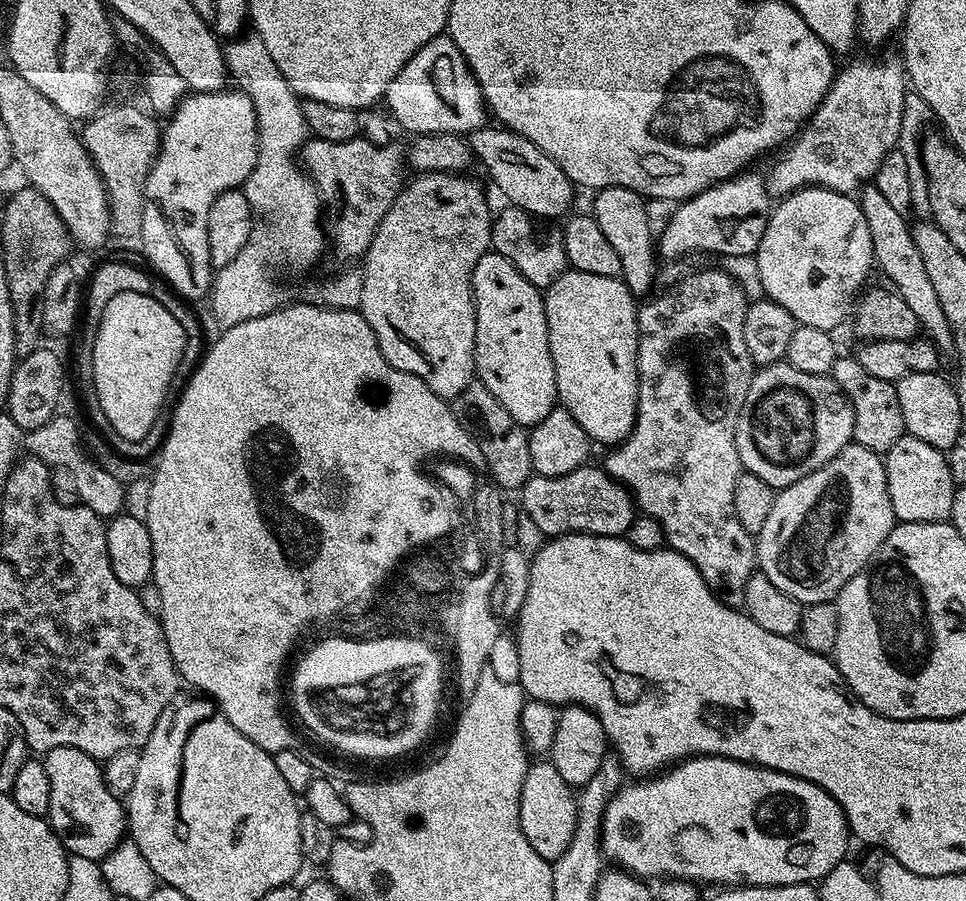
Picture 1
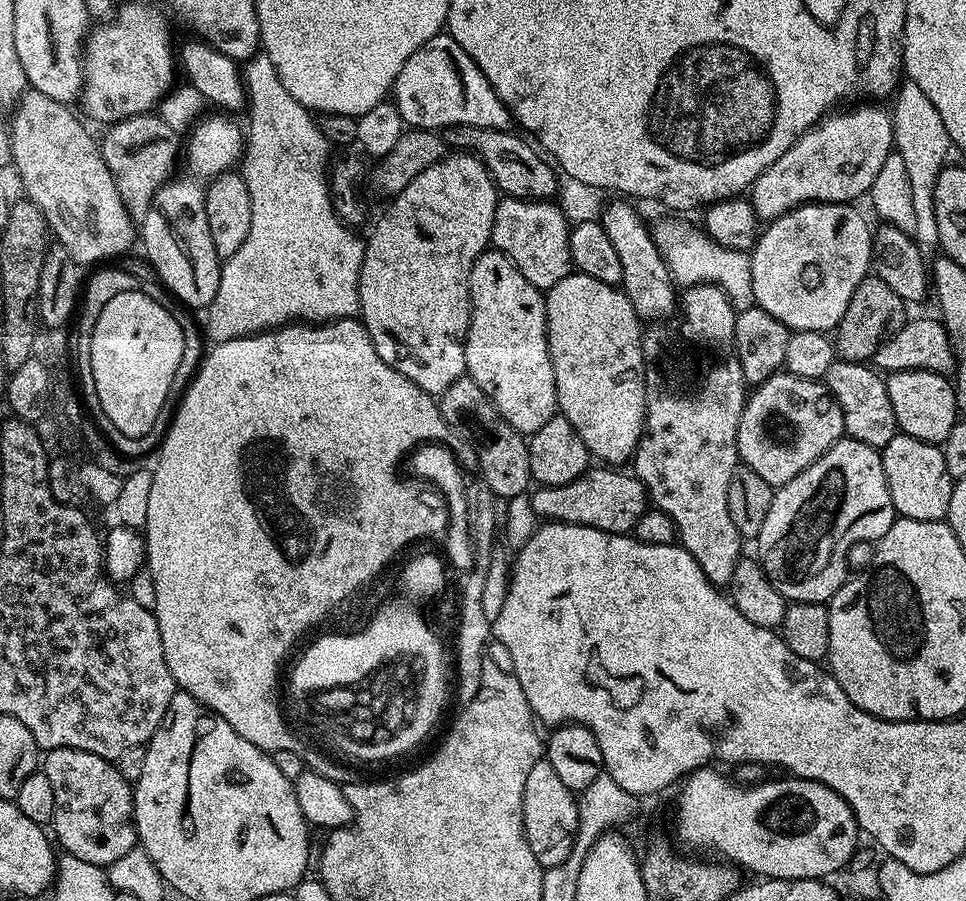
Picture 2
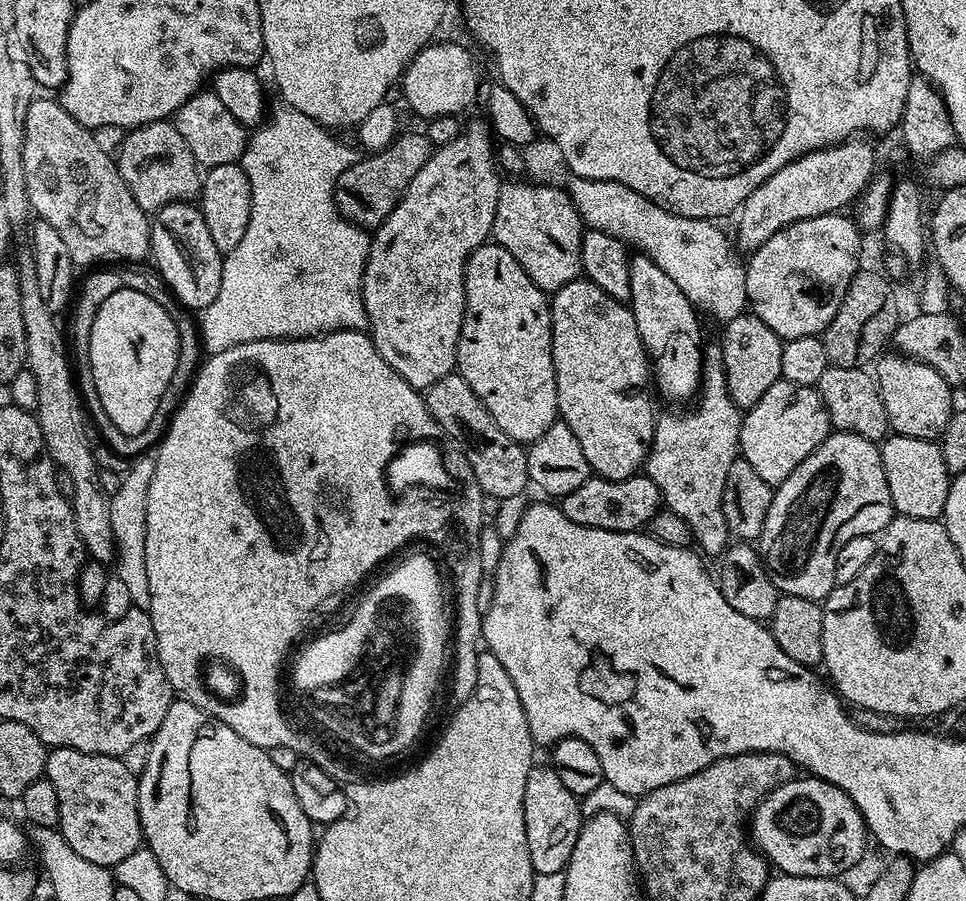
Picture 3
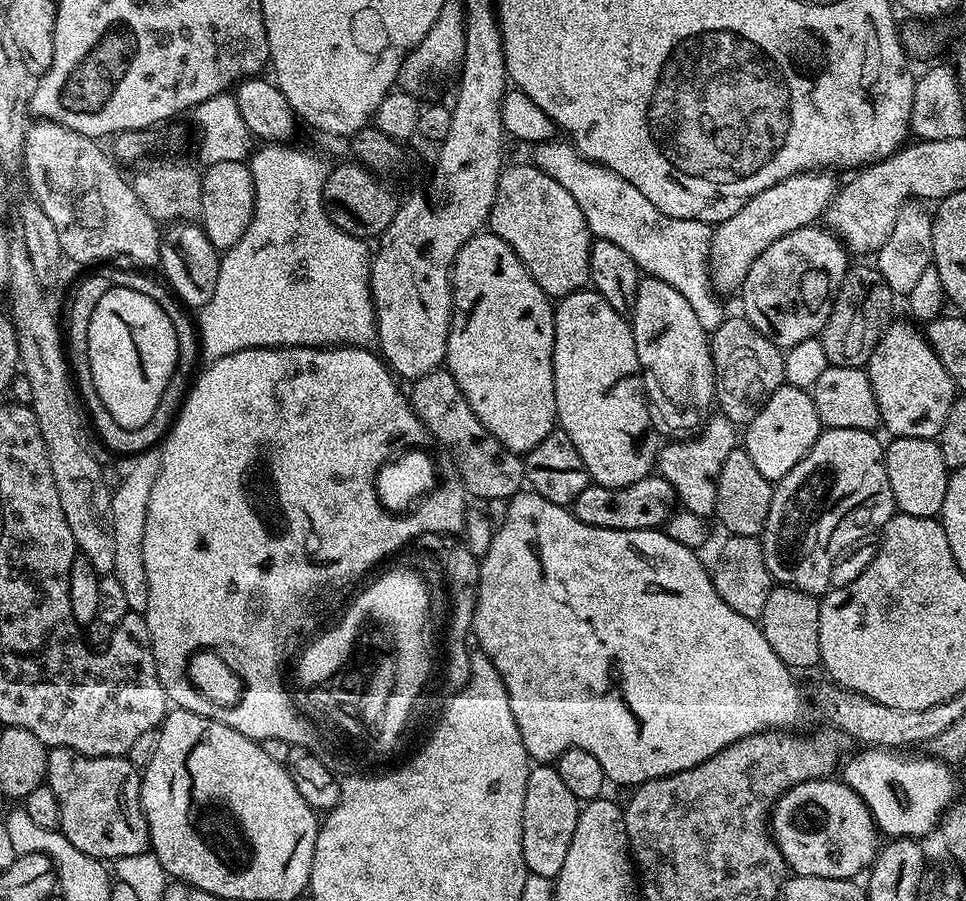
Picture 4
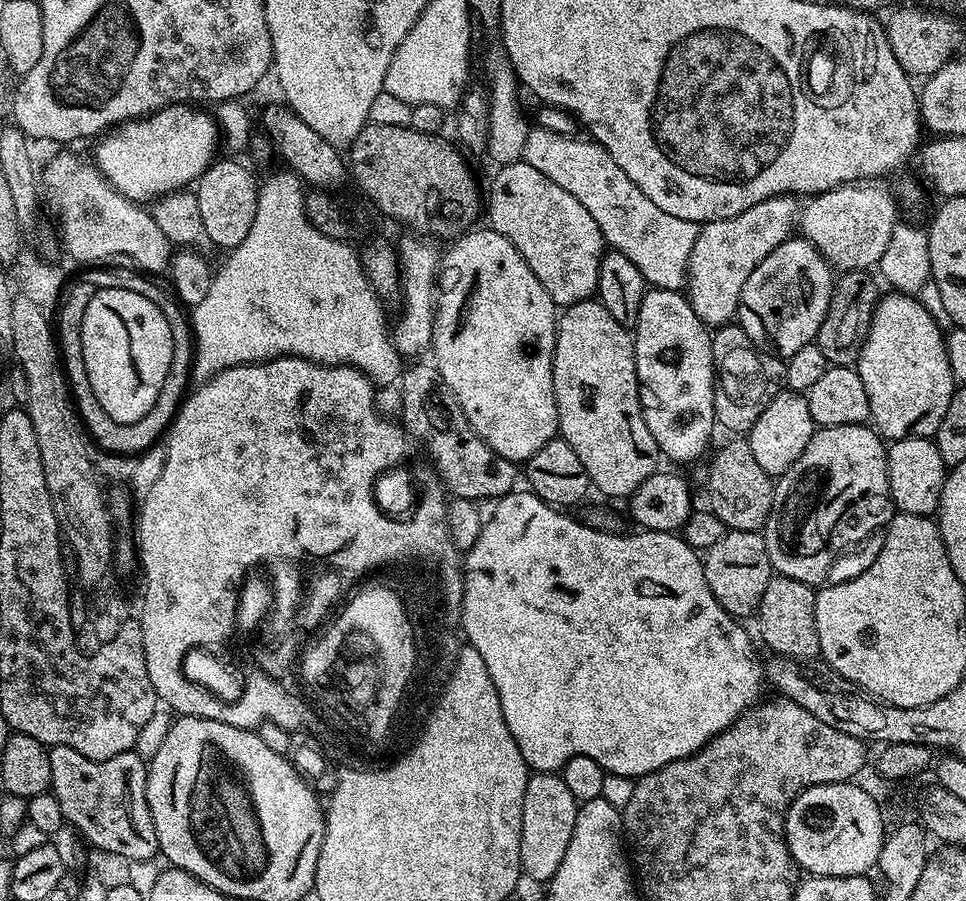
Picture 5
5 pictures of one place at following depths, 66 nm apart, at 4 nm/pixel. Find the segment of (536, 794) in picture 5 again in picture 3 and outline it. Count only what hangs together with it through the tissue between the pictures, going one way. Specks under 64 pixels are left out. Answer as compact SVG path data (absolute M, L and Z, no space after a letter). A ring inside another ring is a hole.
M533 766L530 778L526 778L524 821L526 846L530 850L530 862L536 875L563 872L570 862L570 854L574 854L574 842L578 842L582 823L581 801L570 794L570 790L566 790L551 766Z

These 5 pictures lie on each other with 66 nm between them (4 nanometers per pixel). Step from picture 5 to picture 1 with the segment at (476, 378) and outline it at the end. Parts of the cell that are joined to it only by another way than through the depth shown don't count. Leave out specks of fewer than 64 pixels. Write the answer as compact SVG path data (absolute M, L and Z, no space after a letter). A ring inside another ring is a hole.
M491 250L485 252L483 258L478 262L478 266L474 266L474 274L472 275L472 297L476 303L476 371L479 383L486 386L486 390L490 390L490 394L494 394L494 398L498 398L498 402L502 402L502 406L506 406L506 410L510 410L510 418L514 418L519 424L531 426L542 422L542 418L546 418L546 414L550 414L550 410L557 407L558 397L556 394L556 379L554 378L554 362L550 358L550 342L548 341L548 331L546 330L546 314L544 313L544 297L541 289L535 288L530 281L517 270L502 254Z

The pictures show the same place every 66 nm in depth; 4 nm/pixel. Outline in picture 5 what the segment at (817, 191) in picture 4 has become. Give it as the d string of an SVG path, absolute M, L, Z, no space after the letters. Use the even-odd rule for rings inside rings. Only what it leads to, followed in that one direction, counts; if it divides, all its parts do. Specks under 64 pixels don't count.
M792 194L771 196L734 218L715 220L699 229L687 265L686 295L703 324L723 326L735 317L742 286L754 274L754 266L793 235L798 224L796 200Z

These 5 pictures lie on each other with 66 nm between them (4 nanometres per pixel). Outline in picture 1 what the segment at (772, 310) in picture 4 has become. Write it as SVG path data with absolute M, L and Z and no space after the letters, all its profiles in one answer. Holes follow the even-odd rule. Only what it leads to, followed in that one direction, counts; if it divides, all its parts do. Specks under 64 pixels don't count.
M819 186L800 188L783 197L777 204L780 205L771 209L762 242L754 253L763 295L782 306L782 310L788 310L797 324L818 326L818 330L832 332L844 319L849 319L854 301L865 287L864 279L867 278L868 271L873 271L874 268L866 214L862 214L859 199L853 198L849 193Z

